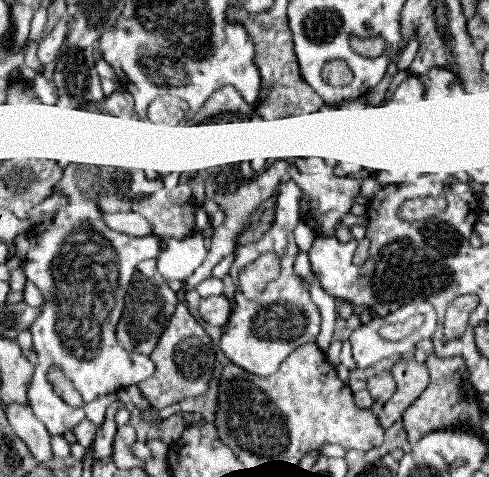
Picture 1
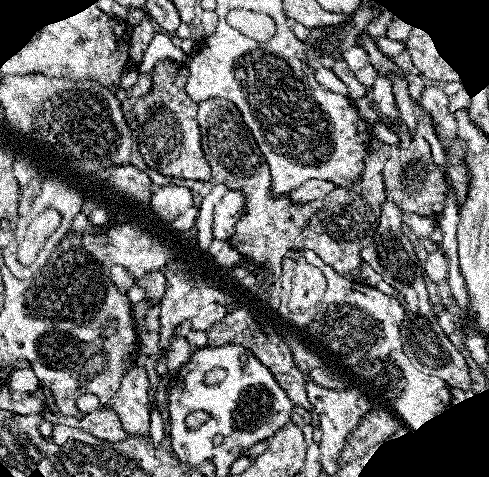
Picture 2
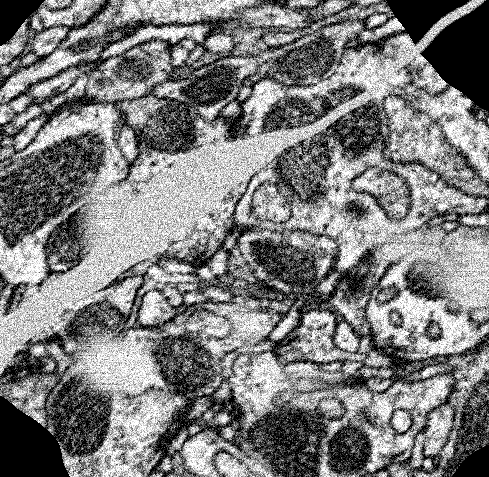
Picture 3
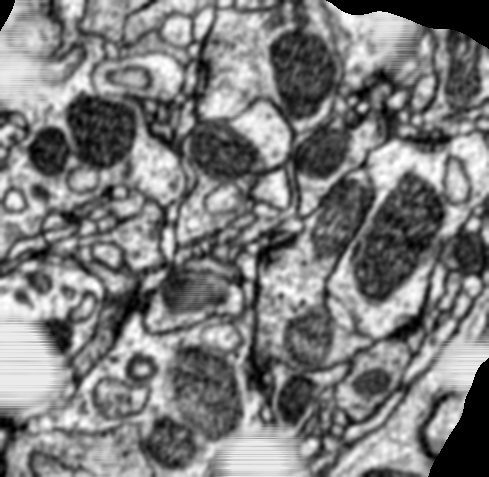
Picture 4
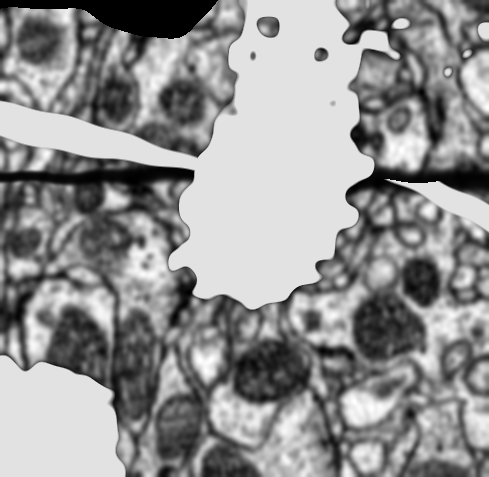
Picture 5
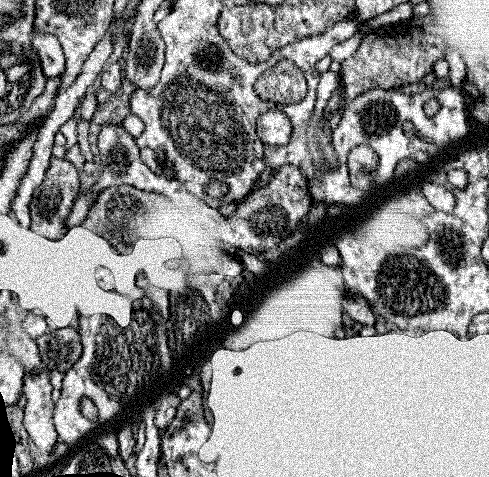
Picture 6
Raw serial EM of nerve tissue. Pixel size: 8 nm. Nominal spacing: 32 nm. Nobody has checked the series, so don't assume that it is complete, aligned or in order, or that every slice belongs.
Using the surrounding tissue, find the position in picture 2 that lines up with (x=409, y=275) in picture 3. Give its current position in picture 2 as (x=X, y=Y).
(x=258, y=389)

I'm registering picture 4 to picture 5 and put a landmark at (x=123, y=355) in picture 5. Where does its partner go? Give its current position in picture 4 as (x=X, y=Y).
(x=342, y=234)

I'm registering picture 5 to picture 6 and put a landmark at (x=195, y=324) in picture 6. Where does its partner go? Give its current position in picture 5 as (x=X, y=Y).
(x=139, y=347)

